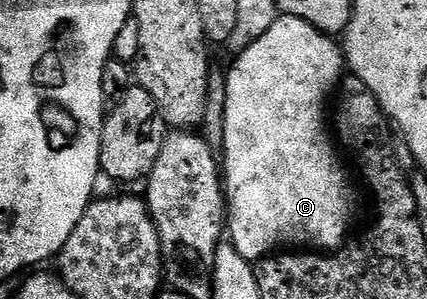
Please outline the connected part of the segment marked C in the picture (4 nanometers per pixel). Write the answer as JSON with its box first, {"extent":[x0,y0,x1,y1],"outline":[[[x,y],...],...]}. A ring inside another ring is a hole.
{"extent":[221,16,351,261],"outline":[[[282,16],[249,49],[234,56],[235,64],[227,71],[227,100],[225,101],[225,145],[221,160],[221,175],[225,180],[225,227],[229,232],[229,241],[248,261],[258,261],[280,249],[338,249],[348,238],[347,226],[351,223],[351,191],[347,188],[347,175],[339,164],[336,144],[329,134],[329,100],[345,75],[345,55],[330,35],[323,34],[305,20],[297,16]]]}

